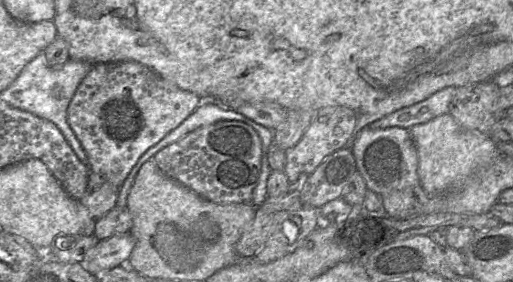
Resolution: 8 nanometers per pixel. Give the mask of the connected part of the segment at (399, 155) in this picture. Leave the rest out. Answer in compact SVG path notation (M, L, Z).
M388 127L386 129L363 129L350 144L355 157L357 171L366 187L382 196L388 193L414 188L420 184L418 176L418 153L408 129Z

